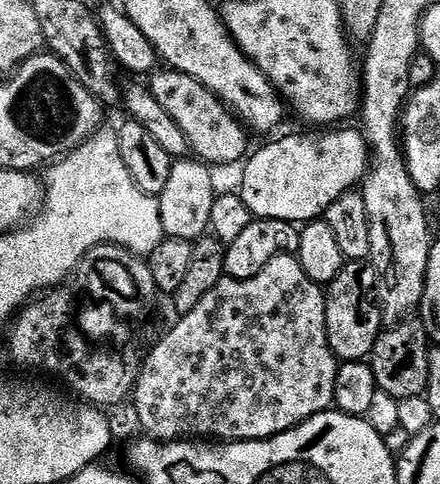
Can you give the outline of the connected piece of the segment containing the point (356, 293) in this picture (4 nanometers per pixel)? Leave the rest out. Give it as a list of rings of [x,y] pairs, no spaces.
[[[353,260],[345,263],[344,269],[327,285],[324,301],[326,334],[337,361],[364,360],[371,357],[372,347],[376,345],[382,331],[380,312],[376,309],[376,300],[372,291],[376,288],[376,272],[371,263]]]

